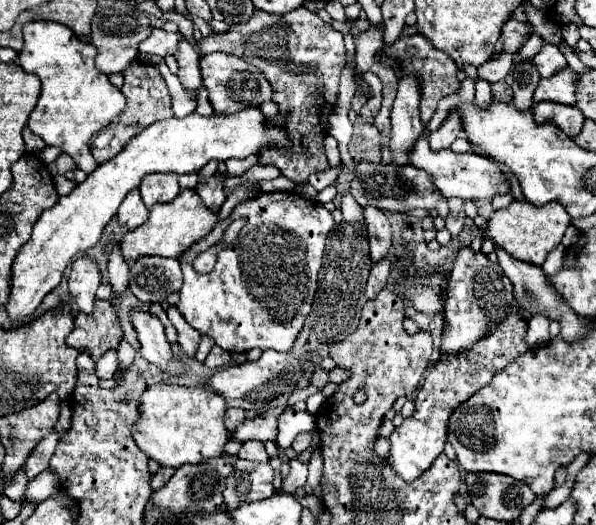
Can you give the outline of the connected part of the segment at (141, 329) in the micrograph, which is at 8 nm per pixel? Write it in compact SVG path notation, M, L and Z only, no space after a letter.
M131 309L129 315L131 315L133 329L137 333L137 339L141 343L141 355L153 365L157 365L161 371L167 371L173 375L183 373L185 369L171 355L171 345L165 339L163 323L153 313L143 309Z

